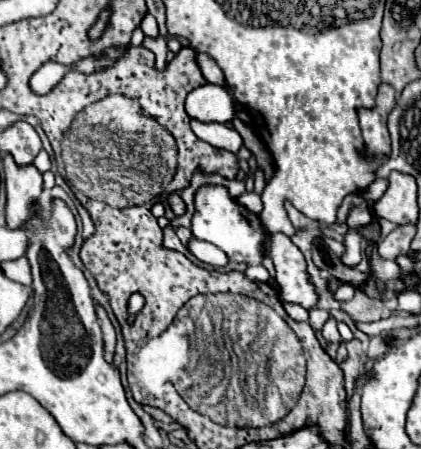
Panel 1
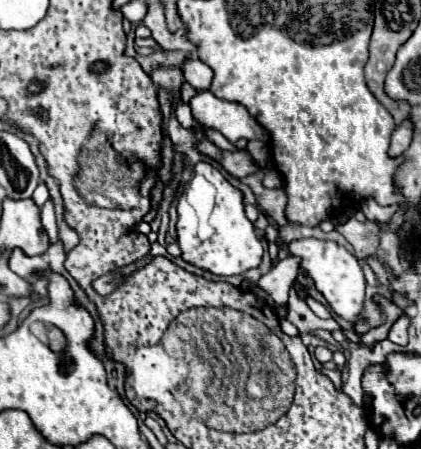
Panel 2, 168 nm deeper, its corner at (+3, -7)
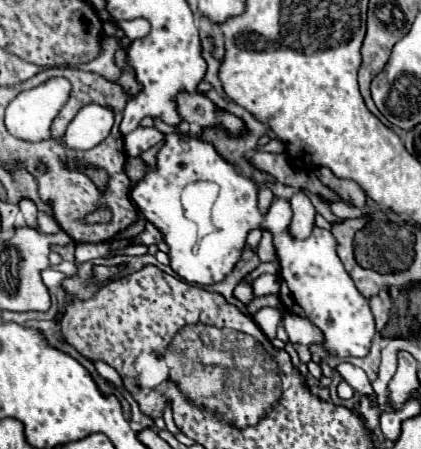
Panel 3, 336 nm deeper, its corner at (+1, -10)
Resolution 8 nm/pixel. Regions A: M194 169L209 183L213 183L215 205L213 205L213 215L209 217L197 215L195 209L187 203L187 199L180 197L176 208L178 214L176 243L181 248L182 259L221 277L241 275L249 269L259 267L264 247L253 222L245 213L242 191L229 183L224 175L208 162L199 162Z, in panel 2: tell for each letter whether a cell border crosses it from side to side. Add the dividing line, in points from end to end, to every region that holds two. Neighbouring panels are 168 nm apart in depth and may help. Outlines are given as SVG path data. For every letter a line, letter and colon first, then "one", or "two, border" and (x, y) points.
A: one

